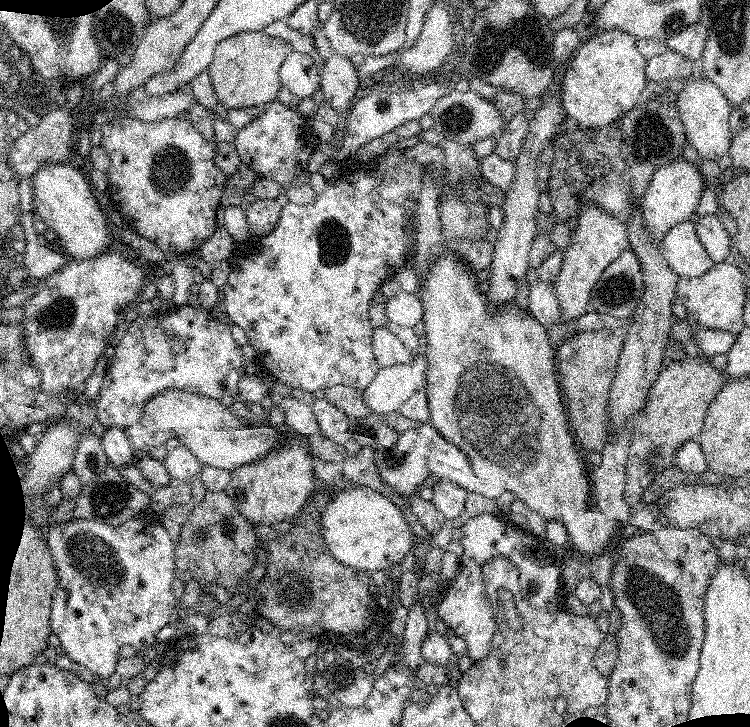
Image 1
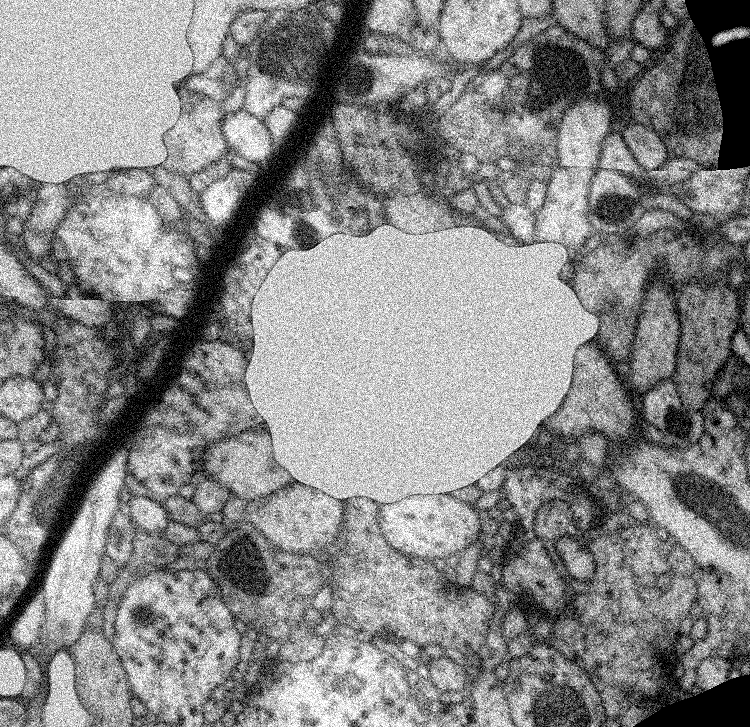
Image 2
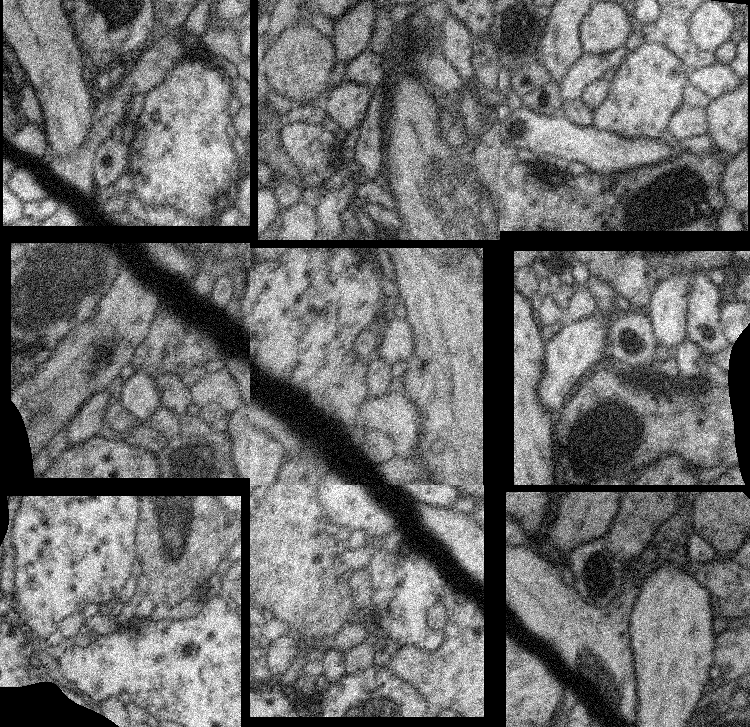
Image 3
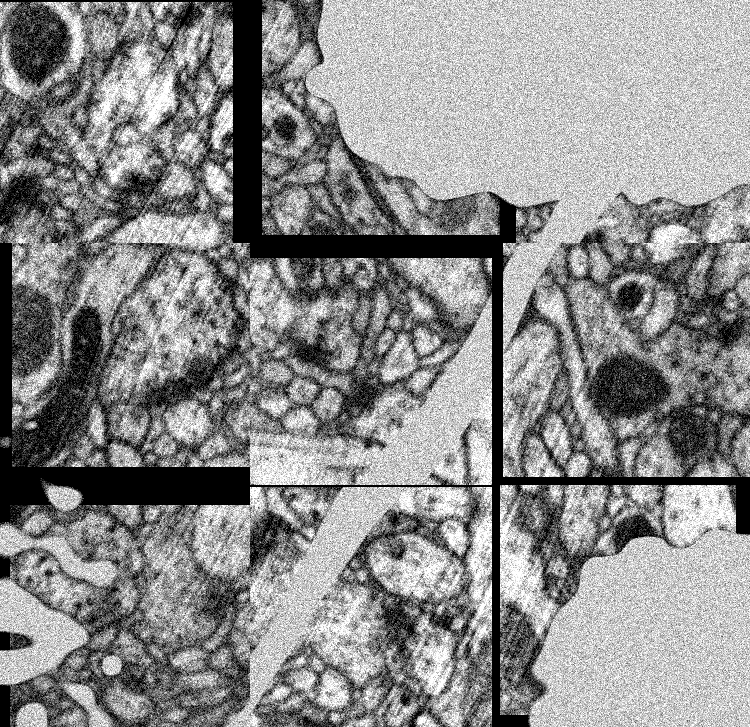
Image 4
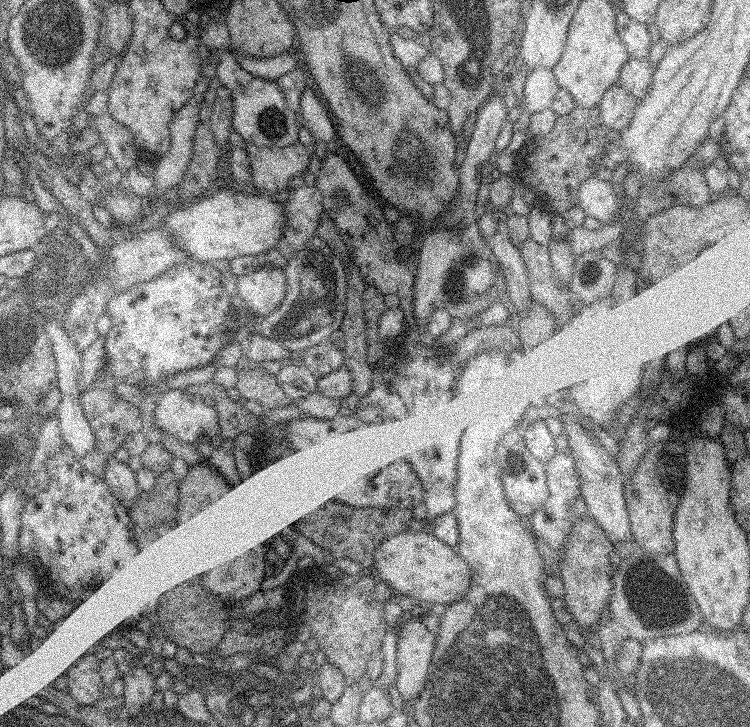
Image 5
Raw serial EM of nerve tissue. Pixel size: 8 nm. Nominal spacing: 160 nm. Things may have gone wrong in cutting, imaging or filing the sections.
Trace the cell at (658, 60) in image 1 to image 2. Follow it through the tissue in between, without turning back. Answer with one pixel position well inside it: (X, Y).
(535, 2)

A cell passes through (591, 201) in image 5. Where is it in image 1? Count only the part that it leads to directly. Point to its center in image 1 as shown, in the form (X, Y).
(683, 249)

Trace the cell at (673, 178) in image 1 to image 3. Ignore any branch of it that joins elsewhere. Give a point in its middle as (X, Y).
(668, 313)

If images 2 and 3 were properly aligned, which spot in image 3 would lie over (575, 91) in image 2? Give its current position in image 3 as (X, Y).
(690, 212)

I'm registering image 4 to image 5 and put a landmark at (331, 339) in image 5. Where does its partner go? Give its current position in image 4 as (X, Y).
(313, 359)

